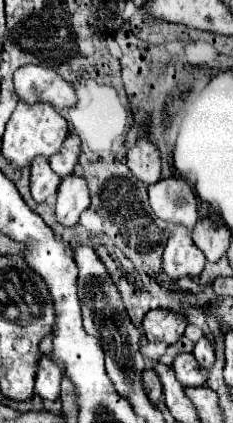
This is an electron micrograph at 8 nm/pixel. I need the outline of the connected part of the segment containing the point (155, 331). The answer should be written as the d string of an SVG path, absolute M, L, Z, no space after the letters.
M152 309L142 321L142 331L148 341L164 341L168 345L174 345L182 337L184 327L186 319L168 309Z

